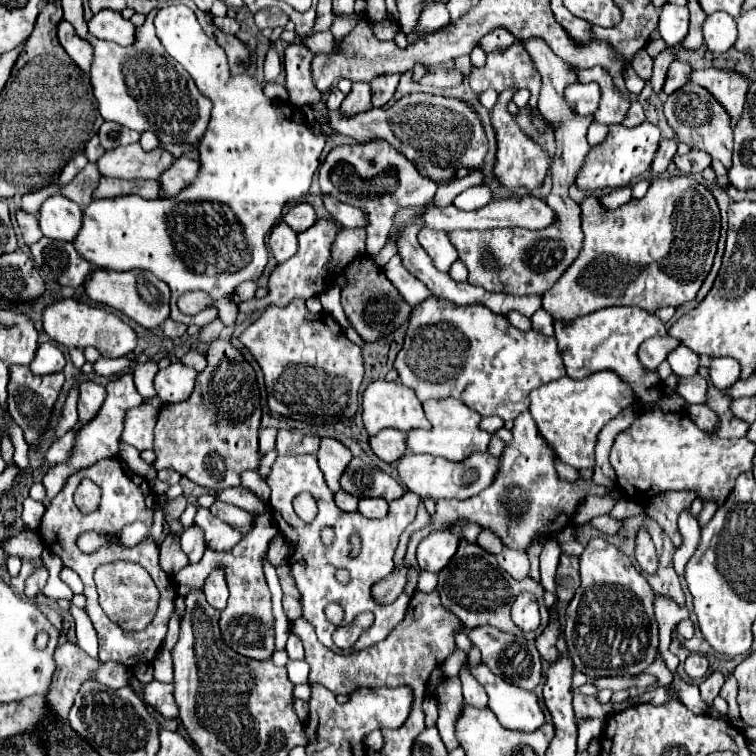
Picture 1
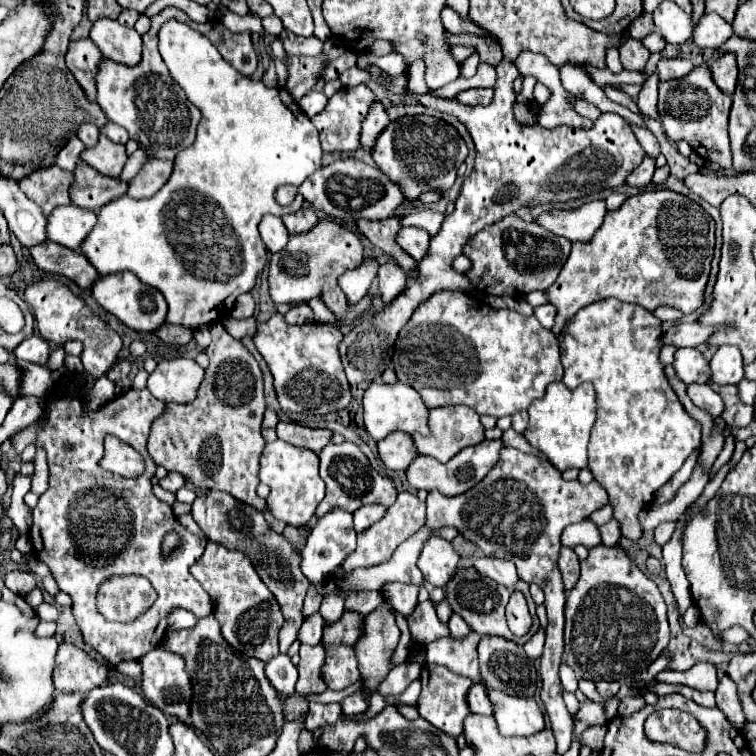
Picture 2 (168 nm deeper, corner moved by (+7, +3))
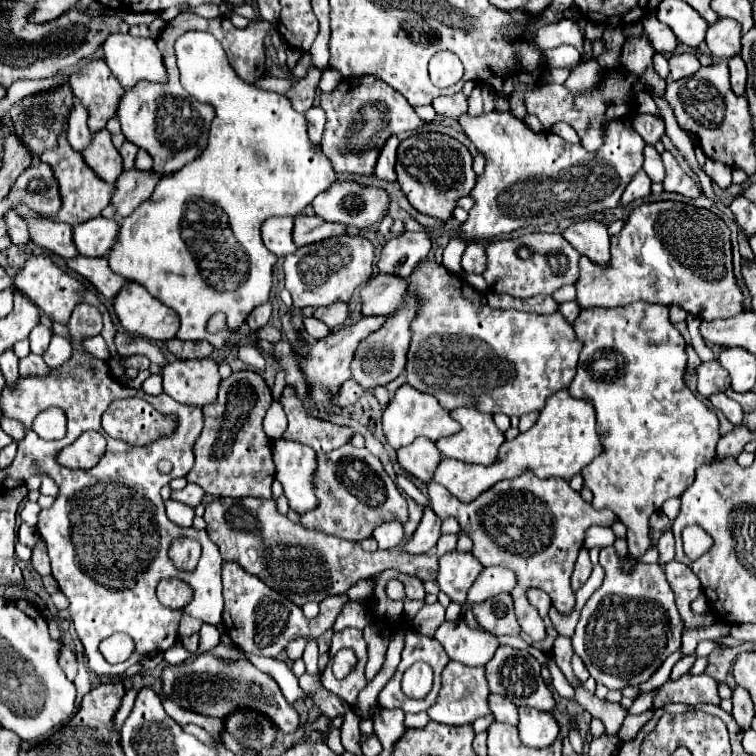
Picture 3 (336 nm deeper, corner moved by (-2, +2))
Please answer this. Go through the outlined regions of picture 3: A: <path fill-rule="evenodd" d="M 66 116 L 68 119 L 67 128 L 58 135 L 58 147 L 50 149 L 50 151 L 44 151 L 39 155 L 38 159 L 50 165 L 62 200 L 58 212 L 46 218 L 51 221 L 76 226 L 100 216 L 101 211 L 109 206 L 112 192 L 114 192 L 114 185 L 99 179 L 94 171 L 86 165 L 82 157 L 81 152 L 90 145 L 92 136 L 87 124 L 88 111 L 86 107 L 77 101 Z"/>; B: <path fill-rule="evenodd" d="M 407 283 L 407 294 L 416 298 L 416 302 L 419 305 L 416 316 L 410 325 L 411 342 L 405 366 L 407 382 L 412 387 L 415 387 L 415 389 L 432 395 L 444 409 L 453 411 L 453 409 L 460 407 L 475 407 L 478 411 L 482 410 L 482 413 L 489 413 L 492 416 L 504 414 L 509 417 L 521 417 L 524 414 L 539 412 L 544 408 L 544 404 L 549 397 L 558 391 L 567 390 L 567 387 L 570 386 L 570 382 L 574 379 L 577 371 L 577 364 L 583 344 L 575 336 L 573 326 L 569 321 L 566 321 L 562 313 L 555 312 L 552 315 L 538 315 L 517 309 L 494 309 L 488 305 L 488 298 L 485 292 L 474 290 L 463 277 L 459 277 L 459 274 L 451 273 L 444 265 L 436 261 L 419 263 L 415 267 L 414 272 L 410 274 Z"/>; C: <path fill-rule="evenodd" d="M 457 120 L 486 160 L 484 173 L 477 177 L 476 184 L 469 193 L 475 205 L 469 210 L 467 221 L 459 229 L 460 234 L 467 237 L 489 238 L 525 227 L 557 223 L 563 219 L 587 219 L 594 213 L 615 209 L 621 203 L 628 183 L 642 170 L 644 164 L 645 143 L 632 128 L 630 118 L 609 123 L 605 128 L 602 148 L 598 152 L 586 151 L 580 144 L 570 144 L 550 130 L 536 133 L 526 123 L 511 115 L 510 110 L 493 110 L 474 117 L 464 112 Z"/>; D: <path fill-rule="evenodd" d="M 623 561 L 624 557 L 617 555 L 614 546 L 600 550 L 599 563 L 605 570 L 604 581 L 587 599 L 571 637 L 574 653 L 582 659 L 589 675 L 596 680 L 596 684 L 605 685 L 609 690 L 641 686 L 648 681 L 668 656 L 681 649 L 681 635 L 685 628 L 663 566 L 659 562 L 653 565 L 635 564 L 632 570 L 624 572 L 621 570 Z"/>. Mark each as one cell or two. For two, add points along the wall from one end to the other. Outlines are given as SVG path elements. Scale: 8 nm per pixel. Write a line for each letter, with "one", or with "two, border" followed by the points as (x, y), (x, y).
A: two, border (65, 131), (66, 140), (69, 145), (80, 152)
B: one
C: one
D: one

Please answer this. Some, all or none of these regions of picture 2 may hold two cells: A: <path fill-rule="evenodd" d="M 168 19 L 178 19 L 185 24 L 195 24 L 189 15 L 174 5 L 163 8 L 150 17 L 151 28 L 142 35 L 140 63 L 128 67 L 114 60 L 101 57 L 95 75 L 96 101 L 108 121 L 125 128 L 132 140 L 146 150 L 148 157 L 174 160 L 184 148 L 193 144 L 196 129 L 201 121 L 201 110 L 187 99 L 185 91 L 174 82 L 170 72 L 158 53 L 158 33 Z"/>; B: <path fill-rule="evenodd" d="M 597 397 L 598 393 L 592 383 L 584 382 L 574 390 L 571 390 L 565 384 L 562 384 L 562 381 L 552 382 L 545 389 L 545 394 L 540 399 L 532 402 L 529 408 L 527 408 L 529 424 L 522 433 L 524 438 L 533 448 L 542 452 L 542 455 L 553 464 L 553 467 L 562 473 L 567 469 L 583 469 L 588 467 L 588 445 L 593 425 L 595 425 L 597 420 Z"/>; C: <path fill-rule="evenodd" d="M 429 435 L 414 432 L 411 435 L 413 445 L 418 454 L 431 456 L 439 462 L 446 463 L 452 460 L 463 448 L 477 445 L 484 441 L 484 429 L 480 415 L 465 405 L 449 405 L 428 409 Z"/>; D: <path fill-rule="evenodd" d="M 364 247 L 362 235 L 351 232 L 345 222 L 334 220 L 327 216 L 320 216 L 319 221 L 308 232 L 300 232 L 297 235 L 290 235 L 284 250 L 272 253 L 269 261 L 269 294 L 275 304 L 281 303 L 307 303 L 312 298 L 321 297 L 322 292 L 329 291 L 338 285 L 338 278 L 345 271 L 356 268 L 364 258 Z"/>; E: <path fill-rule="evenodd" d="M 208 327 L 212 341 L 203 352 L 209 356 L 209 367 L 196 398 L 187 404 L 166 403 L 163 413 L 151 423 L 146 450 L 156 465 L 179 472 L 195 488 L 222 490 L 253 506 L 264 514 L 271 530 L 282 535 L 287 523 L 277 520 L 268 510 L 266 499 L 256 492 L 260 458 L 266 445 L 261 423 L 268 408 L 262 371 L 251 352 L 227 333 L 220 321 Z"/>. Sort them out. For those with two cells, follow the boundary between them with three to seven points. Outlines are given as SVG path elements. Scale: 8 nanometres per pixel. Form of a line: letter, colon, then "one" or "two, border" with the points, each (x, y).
A: one
B: one
C: one
D: one
E: one

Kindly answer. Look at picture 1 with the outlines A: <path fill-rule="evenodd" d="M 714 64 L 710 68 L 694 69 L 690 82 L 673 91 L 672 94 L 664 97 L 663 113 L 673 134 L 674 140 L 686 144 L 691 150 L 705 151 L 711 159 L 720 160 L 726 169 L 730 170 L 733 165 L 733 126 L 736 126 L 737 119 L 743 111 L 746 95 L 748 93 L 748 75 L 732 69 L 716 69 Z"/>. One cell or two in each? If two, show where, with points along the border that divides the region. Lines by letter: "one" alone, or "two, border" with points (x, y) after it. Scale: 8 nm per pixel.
A: two, border (690, 82), (703, 86), (720, 103), (729, 115), (732, 126)

